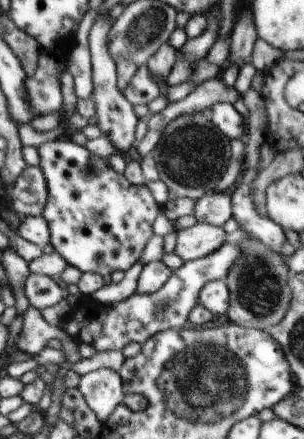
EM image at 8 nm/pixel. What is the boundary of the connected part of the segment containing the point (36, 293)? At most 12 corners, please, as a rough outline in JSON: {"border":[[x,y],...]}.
{"border":[[30,273],[24,294],[41,312],[58,304],[65,291],[49,276]]}

